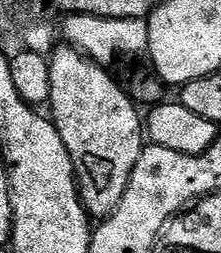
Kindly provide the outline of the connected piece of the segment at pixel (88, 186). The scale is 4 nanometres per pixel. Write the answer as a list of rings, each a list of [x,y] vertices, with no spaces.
[[[61,46],[54,47],[51,55],[48,57],[51,90],[49,91],[47,108],[50,108],[48,111],[51,113],[53,125],[59,130],[59,138],[63,138],[63,146],[67,146],[67,154],[71,154],[71,162],[77,175],[77,189],[81,191],[81,201],[85,203],[86,212],[89,213],[90,217],[104,218],[110,216],[117,209],[117,204],[121,201],[123,194],[127,190],[129,175],[133,173],[141,157],[141,149],[143,147],[143,116],[142,113],[137,113],[139,108],[133,97],[125,88],[121,89],[120,86],[117,85],[117,80],[109,73],[110,69],[108,67],[97,64],[72,46],[64,47],[65,48],[61,48]]]

